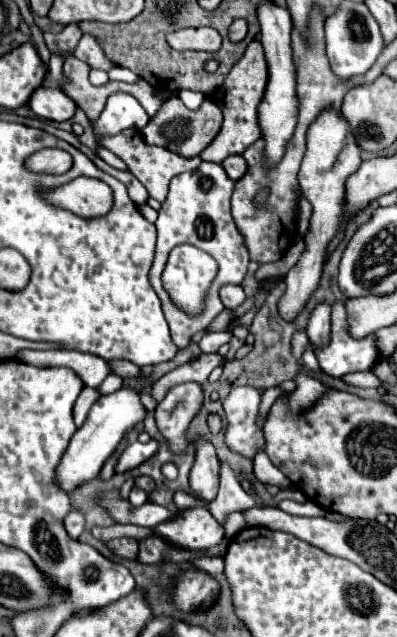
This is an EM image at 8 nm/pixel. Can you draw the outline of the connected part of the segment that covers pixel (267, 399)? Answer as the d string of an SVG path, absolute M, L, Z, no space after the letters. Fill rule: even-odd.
M271 386L271 388L267 388L267 390L263 392L260 406L261 414L259 414L259 418L257 419L259 426L263 427L266 420L265 417L270 411L271 404L273 404L279 396L283 396L283 394L285 394L285 390L281 390L279 386Z

